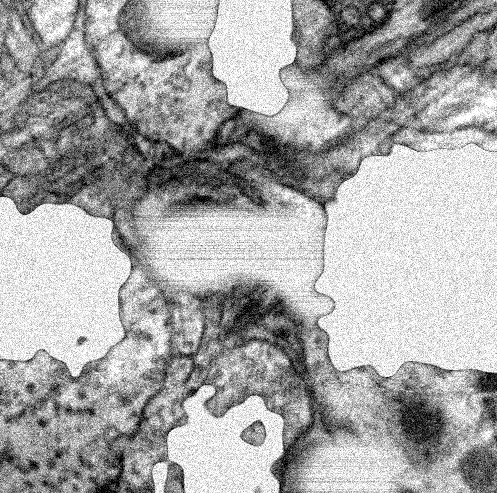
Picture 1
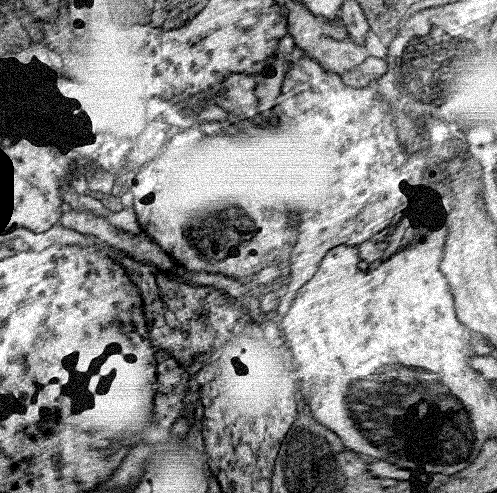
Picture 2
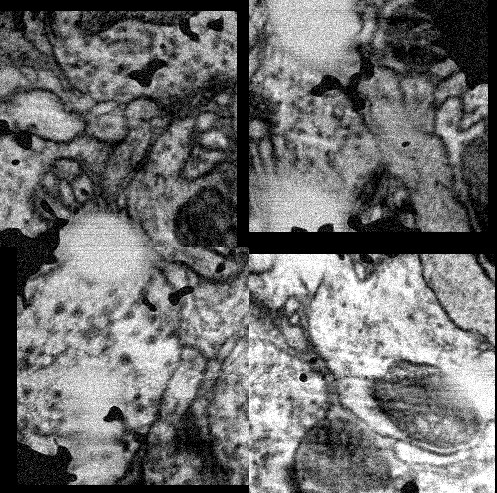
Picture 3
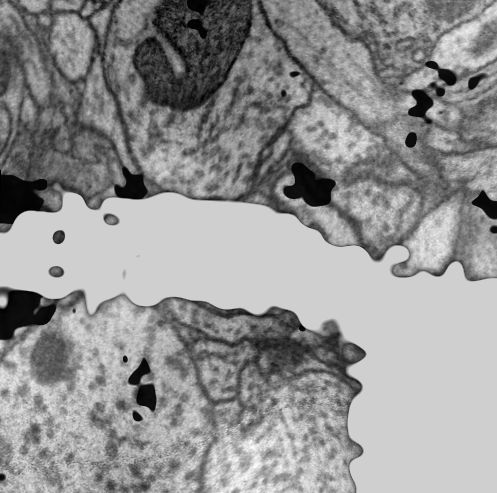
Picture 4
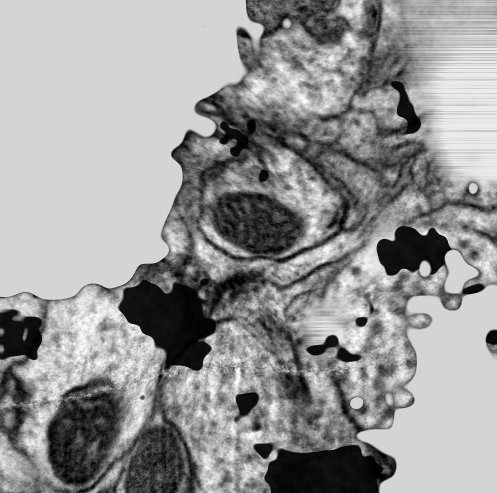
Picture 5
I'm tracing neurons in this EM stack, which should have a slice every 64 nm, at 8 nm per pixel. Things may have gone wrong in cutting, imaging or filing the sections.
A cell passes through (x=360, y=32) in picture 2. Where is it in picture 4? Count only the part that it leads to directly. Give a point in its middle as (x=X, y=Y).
(x=342, y=6)

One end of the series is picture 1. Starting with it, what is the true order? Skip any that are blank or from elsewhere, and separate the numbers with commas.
1, 4, 5, 3, 2

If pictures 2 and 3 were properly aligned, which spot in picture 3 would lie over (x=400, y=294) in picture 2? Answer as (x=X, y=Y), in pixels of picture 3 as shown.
(x=401, y=303)

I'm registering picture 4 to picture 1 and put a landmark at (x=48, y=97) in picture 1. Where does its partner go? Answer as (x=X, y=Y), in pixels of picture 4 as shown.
(x=69, y=160)

